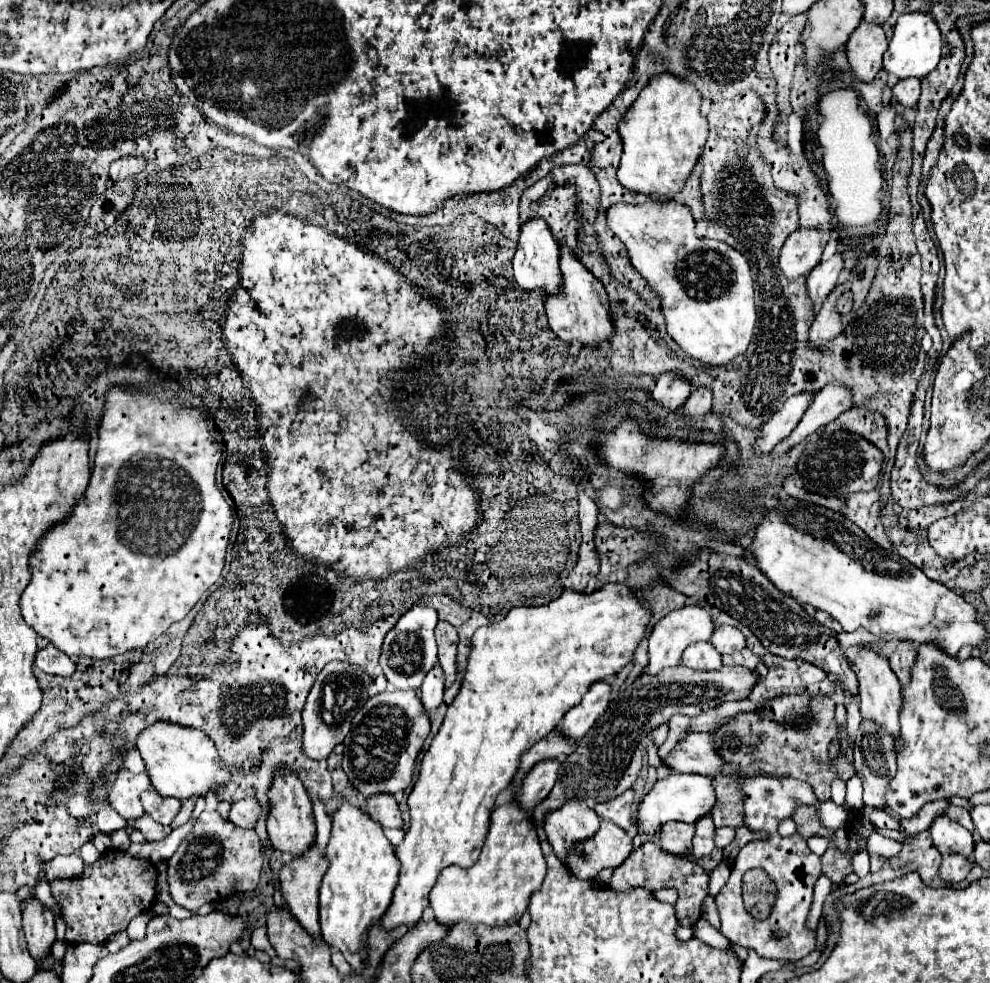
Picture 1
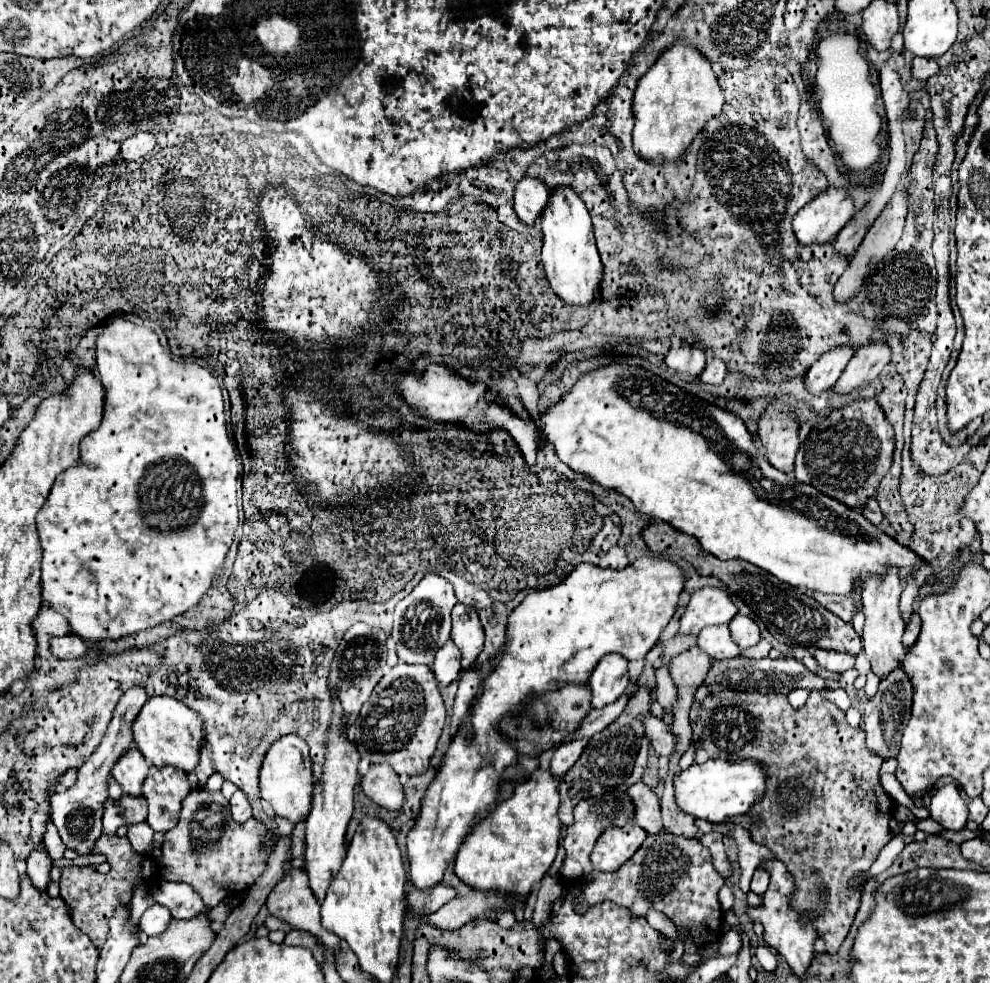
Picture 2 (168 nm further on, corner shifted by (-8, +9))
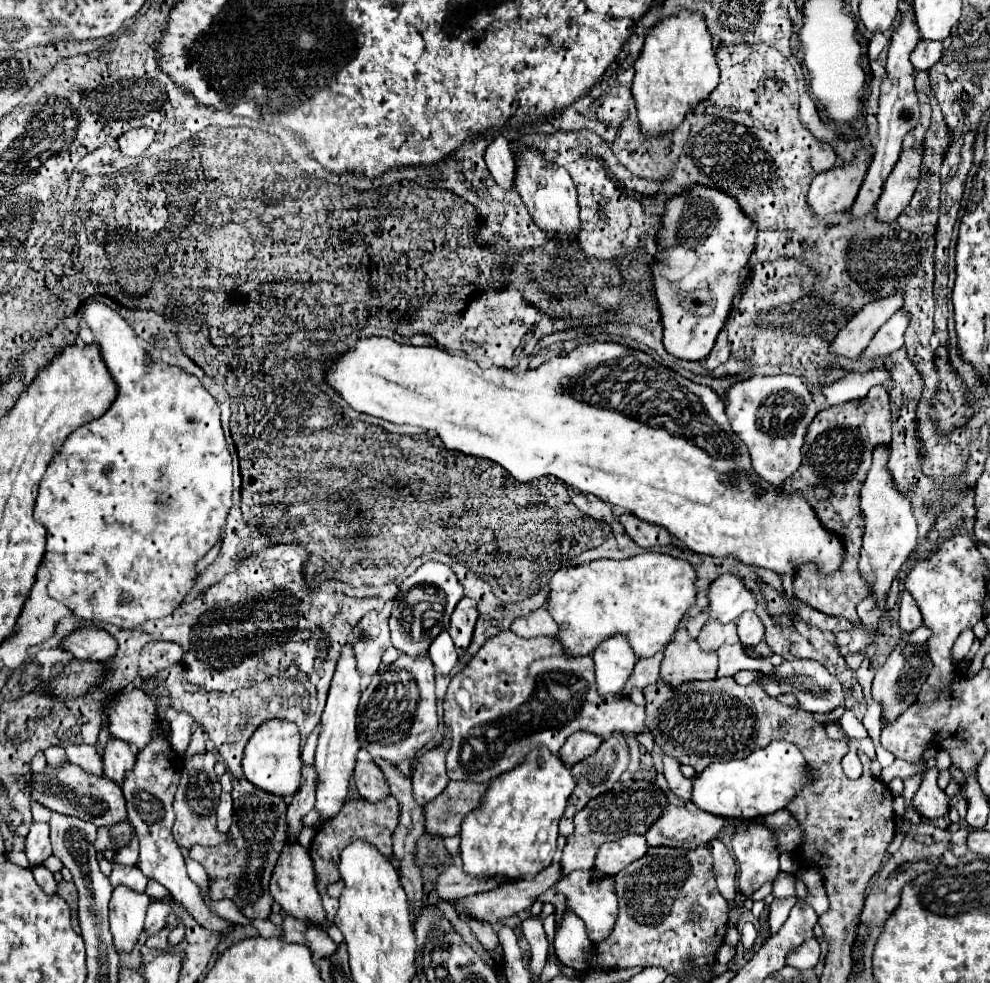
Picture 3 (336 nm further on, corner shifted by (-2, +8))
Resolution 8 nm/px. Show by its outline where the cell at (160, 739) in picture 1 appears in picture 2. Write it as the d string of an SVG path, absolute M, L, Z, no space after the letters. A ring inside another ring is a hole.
M154 696L148 698L138 718L134 720L134 742L136 748L144 754L144 758L154 766L174 766L190 774L198 766L198 756L202 746L206 744L206 728L202 726L202 718L194 714L194 710L182 706L182 702L170 696Z

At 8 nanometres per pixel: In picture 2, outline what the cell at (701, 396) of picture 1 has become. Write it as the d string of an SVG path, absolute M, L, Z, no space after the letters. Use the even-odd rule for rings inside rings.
M710 360L704 368L704 374L700 376L700 382L710 384L710 386L720 386L726 376L726 366L722 360Z

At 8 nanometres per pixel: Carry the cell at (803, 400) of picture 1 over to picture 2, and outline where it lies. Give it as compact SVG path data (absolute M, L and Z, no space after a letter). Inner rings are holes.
M842 346L842 348L828 352L828 354L822 354L822 358L804 376L806 390L810 394L822 394L824 390L832 388L832 384L844 372L852 354L854 354L854 350L848 348L848 346Z

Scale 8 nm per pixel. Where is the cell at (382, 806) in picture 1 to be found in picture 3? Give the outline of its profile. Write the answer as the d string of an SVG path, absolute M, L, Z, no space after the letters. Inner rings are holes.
M356 761L352 779L356 783L358 793L366 799L366 801L380 801L384 799L384 795L390 795L388 791L388 783L380 771L380 767L374 761Z

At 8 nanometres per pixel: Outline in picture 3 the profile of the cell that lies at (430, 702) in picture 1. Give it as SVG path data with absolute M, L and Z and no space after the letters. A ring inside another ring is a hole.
M446 629L432 641L432 647L428 649L428 655L434 661L434 667L436 667L438 673L448 675L452 671L452 667L458 661L458 655L456 655L456 649L454 649L452 637L448 635Z

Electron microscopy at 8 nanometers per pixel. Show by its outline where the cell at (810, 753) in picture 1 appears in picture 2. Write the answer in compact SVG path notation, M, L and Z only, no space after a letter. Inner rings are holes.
M816 690L810 692L806 704L802 708L792 708L784 694L756 694L756 692L718 692L710 694L700 706L692 706L690 724L694 730L692 740L698 740L696 762L702 764L712 756L712 748L716 748L716 758L724 760L758 760L770 772L770 788L768 792L754 802L754 806L746 812L754 818L754 826L750 826L750 838L768 850L774 852L778 860L782 860L788 872L794 878L796 890L788 896L794 910L814 908L820 900L816 898L816 886L822 884L828 890L828 908L822 918L818 918L818 936L826 942L826 952L836 954L840 944L844 942L854 914L860 906L860 888L848 890L848 880L854 872L868 870L872 862L878 858L878 852L892 838L888 820L892 816L892 798L884 792L878 768L882 760L874 756L866 748L866 736L860 728L852 728L846 722L846 714L824 700ZM782 788L794 788L800 792L804 804L798 812L790 812L786 802L780 798Z

